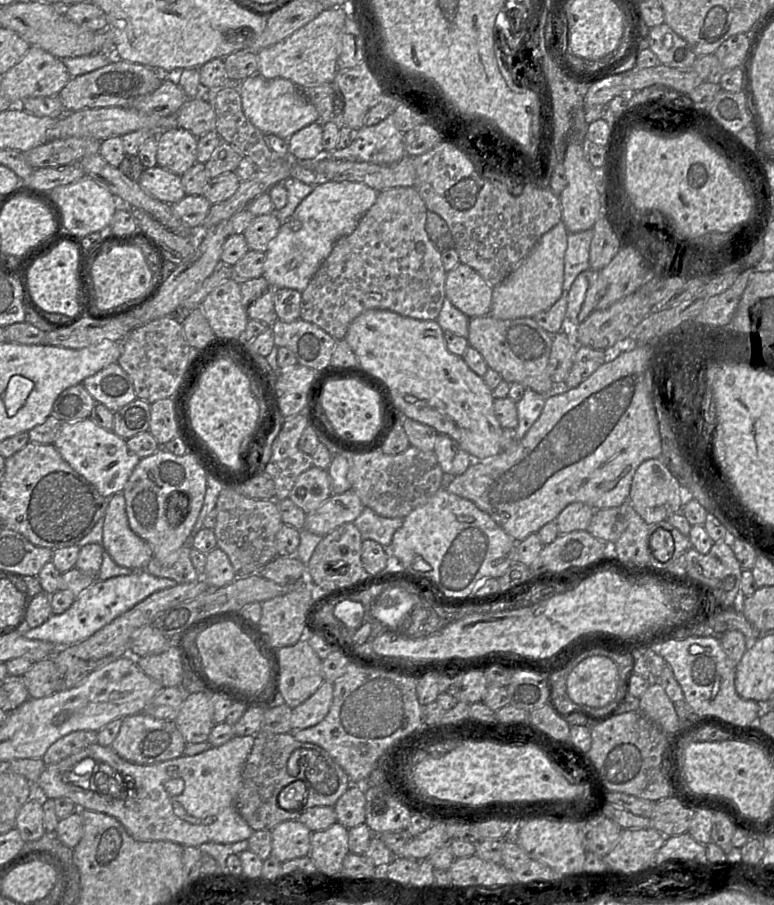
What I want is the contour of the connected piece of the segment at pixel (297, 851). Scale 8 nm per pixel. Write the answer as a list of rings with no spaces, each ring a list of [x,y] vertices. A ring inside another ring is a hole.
[[[286,820],[271,830],[271,855],[280,863],[309,856],[312,831],[297,820]]]

